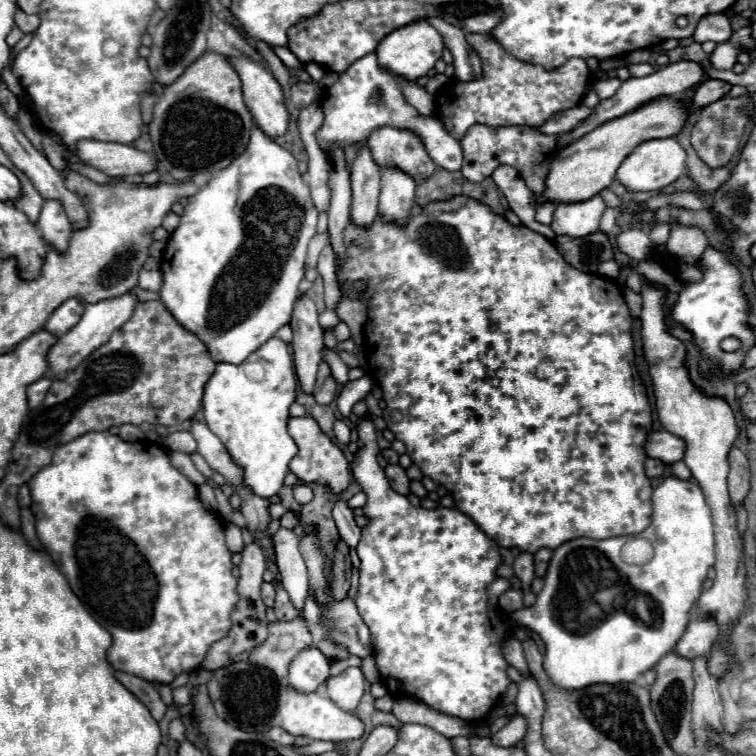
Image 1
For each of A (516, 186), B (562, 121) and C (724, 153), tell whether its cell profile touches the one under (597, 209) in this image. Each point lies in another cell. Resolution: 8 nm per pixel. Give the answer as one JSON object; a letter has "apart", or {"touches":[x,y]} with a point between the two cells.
{"A":{"touches":[552,230]},"B":"apart","C":"apart"}

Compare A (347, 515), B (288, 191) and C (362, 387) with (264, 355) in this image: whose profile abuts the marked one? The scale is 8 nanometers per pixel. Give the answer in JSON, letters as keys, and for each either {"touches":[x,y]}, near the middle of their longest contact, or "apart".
{"A":"apart","B":{"touches":[248,356]},"C":"apart"}

